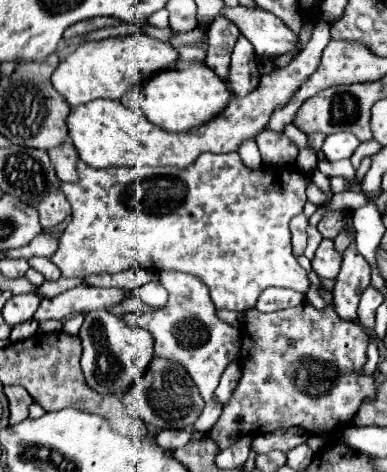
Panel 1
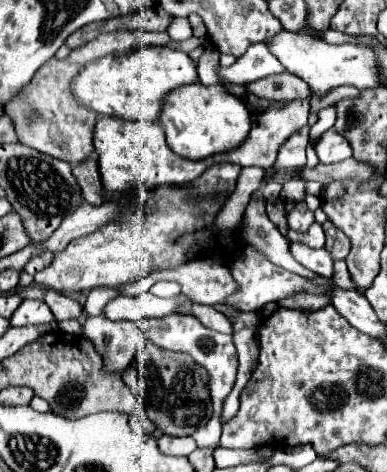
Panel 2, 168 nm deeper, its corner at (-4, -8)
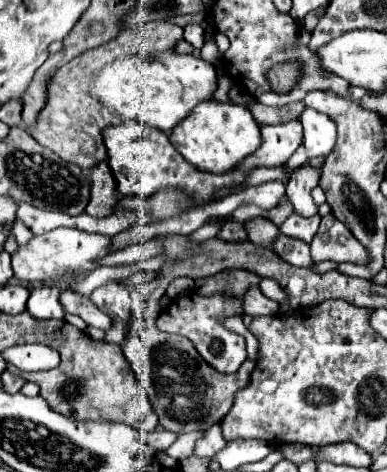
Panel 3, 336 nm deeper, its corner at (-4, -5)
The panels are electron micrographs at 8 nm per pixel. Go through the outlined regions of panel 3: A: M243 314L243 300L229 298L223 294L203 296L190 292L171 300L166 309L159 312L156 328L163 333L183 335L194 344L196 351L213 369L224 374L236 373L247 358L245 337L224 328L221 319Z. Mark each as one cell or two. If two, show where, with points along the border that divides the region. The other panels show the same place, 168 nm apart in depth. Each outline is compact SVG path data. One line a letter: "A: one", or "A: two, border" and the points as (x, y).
A: one

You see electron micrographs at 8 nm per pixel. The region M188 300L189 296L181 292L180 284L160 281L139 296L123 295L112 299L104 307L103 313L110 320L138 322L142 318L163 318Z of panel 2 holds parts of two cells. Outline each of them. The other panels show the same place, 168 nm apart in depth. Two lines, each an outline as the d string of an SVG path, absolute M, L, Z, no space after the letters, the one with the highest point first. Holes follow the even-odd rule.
M160 281L157 284L154 284L154 286L152 286L149 290L149 292L151 292L154 296L165 299L173 298L174 296L180 294L180 291L180 284L174 281Z
M145 292L139 296L118 296L109 301L104 307L103 313L110 320L130 320L138 322L142 318L163 318L177 310L189 300L189 296L180 294L173 298L159 298L151 292Z

